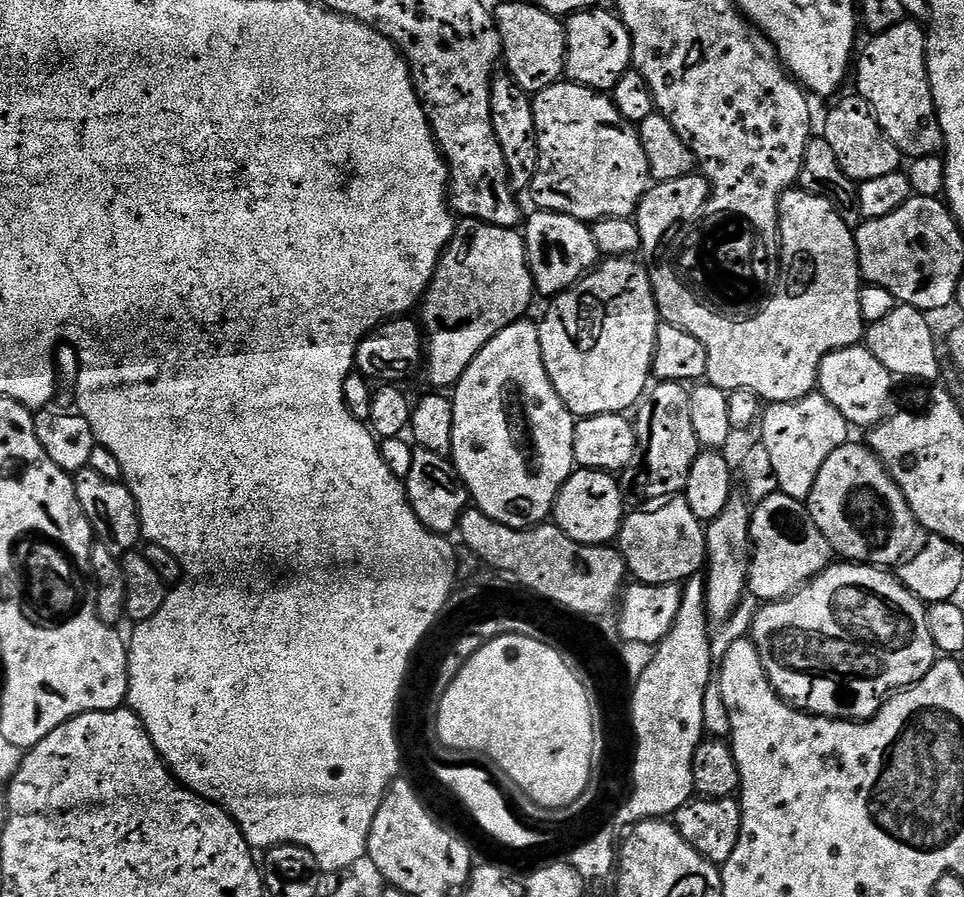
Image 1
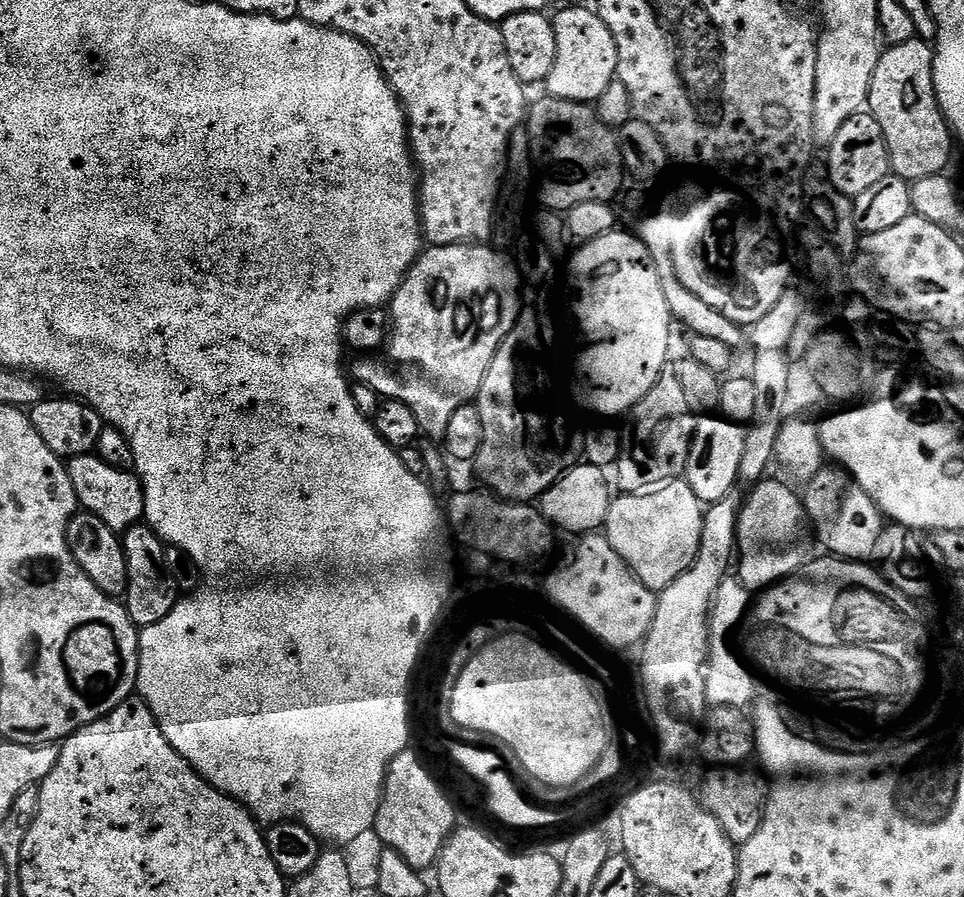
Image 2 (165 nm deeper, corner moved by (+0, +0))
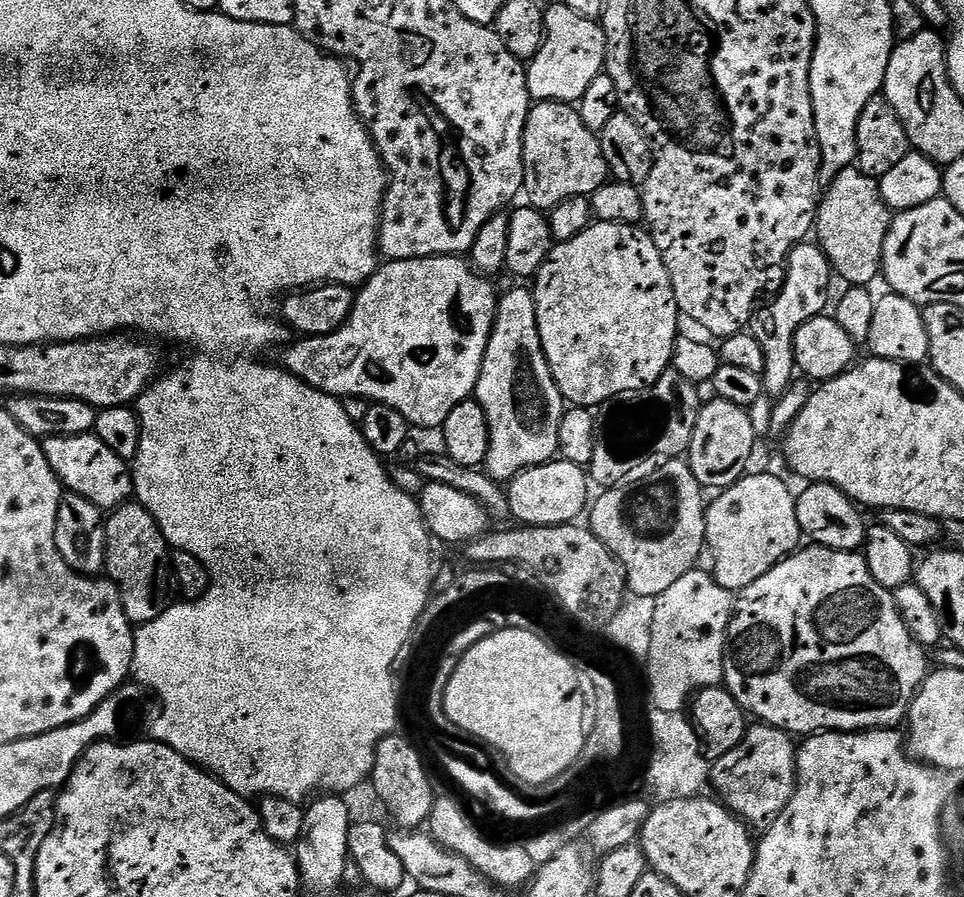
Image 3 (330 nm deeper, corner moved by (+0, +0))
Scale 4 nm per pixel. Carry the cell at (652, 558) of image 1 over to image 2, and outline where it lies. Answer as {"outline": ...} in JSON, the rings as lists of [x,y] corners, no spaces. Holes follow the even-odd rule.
{"outline":[[[687,479],[669,480],[667,484],[639,494],[617,495],[608,508],[602,532],[608,538],[609,549],[627,562],[644,585],[659,594],[695,562],[702,542],[705,511],[705,505],[700,503],[694,490],[690,490]]]}

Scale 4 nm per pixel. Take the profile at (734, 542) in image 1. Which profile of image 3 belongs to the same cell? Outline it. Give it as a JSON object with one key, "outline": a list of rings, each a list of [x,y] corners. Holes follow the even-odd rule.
{"outline":[[[816,242],[797,244],[788,255],[788,267],[784,277],[784,286],[771,301],[772,332],[760,336],[760,345],[766,354],[764,367],[764,391],[769,397],[780,396],[792,384],[792,375],[797,375],[794,338],[796,332],[810,318],[821,315],[828,304],[828,287],[834,281],[834,269],[828,260],[828,254]]]}

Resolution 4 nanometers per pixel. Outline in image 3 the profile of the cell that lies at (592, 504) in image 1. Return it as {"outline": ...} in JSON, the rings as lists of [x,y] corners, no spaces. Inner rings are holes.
{"outline":[[[553,458],[546,464],[527,468],[513,476],[506,488],[510,510],[512,511],[511,519],[521,525],[534,528],[549,528],[555,524],[571,524],[579,521],[581,519],[579,516],[583,512],[585,515],[586,509],[590,504],[590,496],[588,500],[588,484],[590,485],[589,473],[581,465],[563,458]]]}

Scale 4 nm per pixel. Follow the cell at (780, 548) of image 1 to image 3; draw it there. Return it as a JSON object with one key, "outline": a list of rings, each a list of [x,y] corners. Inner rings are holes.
{"outline":[[[759,475],[741,476],[735,484],[723,489],[713,504],[711,501],[707,505],[704,514],[706,548],[714,554],[714,575],[718,583],[729,588],[733,594],[758,582],[762,574],[783,562],[802,544],[796,498],[791,496],[780,478]]]}

